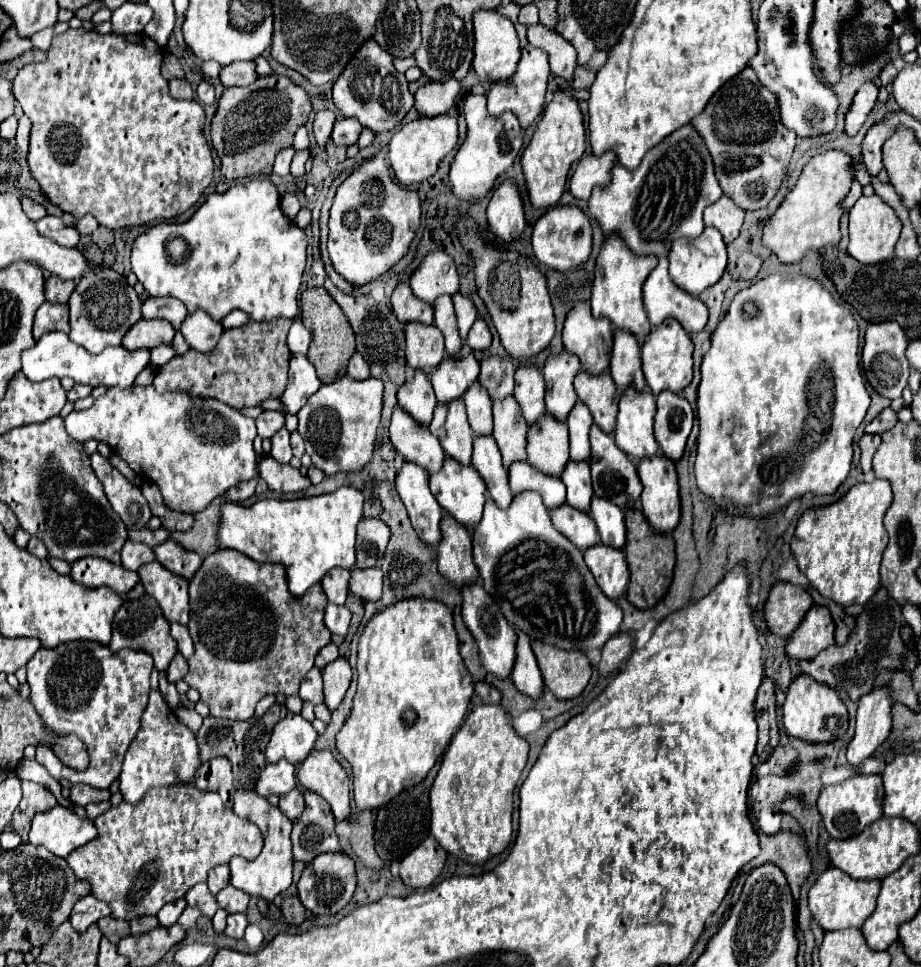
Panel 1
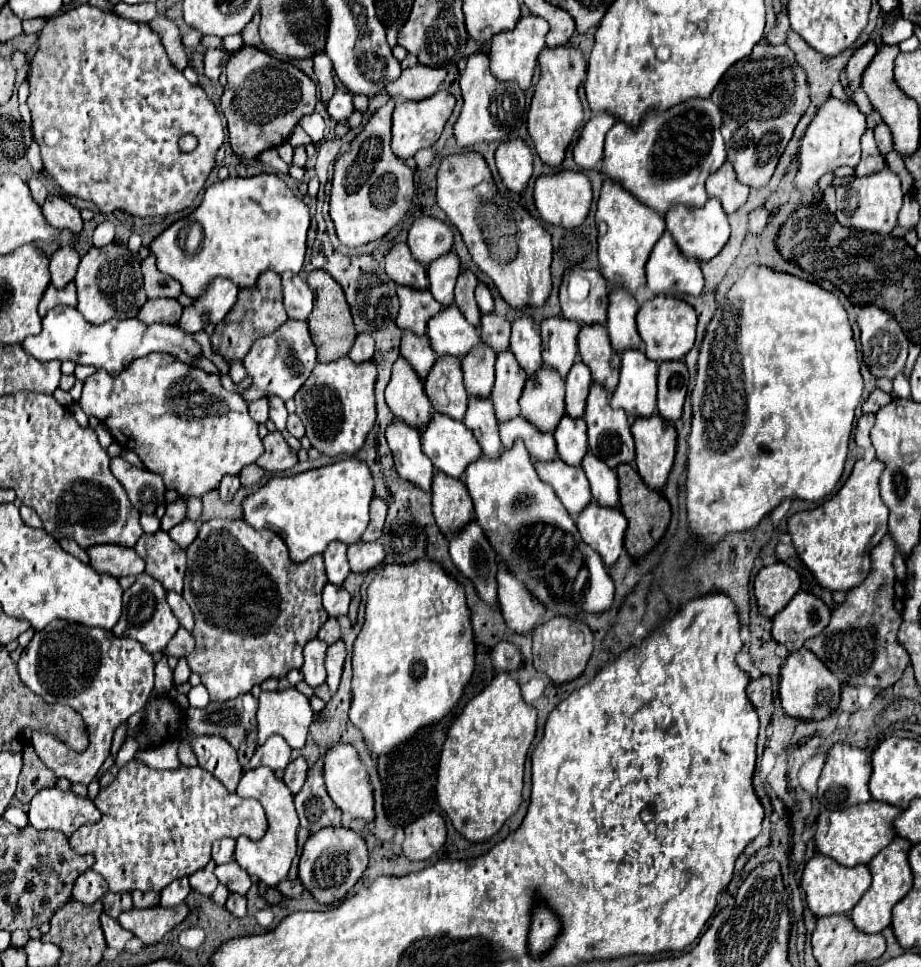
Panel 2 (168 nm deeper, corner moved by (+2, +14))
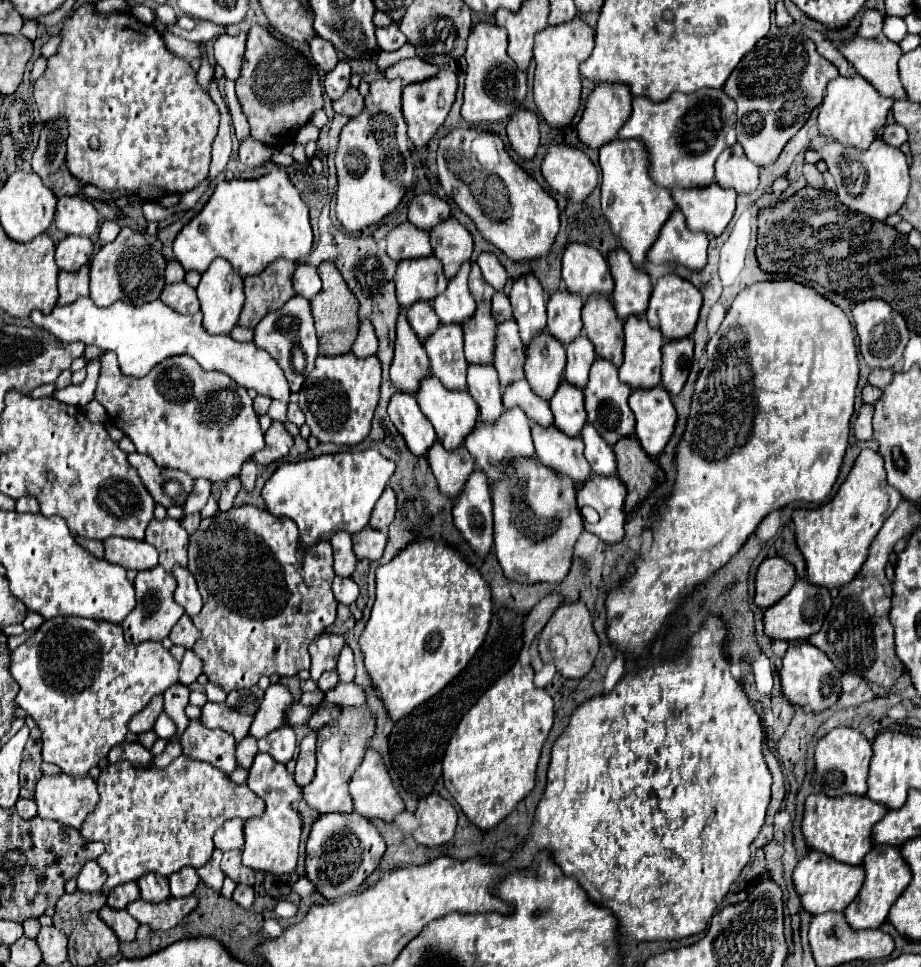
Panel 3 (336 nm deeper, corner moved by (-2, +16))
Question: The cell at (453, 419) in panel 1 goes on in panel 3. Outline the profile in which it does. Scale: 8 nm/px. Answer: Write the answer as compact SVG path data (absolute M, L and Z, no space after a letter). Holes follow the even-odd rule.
M439 324L437 332L425 340L425 350L431 362L431 374L451 392L467 392L467 360L463 356L463 330L453 324Z

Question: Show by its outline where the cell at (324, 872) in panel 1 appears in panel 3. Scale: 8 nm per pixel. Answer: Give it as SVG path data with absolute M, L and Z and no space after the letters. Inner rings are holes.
M357 812L347 816L343 814L327 814L319 816L313 824L309 840L307 840L307 878L313 882L317 892L327 900L335 900L357 890L363 880L377 868L381 856L385 852L385 840L377 832L377 828Z

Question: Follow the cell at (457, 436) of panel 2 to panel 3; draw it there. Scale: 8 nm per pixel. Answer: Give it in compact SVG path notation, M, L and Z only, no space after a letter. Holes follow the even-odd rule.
M429 376L427 380L421 382L417 402L419 402L419 408L425 414L425 418L433 424L437 440L443 444L443 448L447 452L453 452L459 446L463 446L467 436L473 432L473 428L477 424L479 410L477 410L475 400L471 400L469 392L447 392L443 386L439 386L439 380L435 380L433 376Z

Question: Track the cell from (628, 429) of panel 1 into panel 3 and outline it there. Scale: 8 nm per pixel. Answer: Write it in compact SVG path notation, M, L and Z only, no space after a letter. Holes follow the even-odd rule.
M629 318L625 322L625 360L619 368L621 384L627 384L631 390L653 390L661 384L661 348L665 340L647 324L645 318Z

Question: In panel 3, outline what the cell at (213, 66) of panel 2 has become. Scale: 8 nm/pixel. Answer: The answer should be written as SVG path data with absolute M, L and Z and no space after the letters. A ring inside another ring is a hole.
M245 32L237 36L223 34L215 42L215 62L225 70L225 76L231 80L237 80L241 60L245 52Z

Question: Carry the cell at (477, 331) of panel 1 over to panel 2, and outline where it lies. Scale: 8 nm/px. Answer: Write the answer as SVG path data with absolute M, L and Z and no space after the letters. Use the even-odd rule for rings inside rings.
M479 282L477 288L475 288L475 300L479 304L479 310L485 314L485 312L491 312L493 310L493 294L489 290L487 284Z

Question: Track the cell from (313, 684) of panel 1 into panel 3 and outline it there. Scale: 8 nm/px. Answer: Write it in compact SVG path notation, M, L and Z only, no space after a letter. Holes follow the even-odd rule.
M321 634L317 636L311 646L309 646L309 654L311 654L311 678L317 682L321 678L323 672L335 670L337 664L337 656L341 652L341 648L345 646L345 638L339 634Z

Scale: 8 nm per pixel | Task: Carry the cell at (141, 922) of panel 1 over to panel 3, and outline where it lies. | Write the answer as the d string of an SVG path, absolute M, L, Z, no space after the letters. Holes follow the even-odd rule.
M147 874L137 884L139 884L139 890L141 890L141 898L147 900L147 902L163 902L171 896L169 894L169 880L163 878L163 876Z

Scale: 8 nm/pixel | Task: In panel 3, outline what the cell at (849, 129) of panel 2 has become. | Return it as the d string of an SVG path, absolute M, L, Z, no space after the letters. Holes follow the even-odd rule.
M859 74L851 78L839 76L827 84L827 94L817 116L817 128L821 136L833 138L843 146L855 146L855 150L865 152L883 128L893 102L895 100L883 98L879 92L875 92L875 88L871 88L871 84L867 84L867 80L863 80Z

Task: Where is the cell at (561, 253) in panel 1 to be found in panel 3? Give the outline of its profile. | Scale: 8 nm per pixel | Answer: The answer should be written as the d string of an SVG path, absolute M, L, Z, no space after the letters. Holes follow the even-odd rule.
M565 144L549 148L541 172L551 192L567 196L577 204L595 190L599 178L593 162L581 150Z

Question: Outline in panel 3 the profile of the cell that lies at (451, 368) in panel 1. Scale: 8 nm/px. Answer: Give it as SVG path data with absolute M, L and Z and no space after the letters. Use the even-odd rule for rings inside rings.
M469 262L463 266L463 270L457 272L455 278L449 280L443 296L435 298L433 308L443 324L463 326L463 322L475 314L475 300L469 294L467 276L469 276Z

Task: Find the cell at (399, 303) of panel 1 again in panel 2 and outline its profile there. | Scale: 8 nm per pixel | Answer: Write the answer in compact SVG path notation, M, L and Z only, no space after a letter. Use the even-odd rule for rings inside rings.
M405 242L393 244L391 250L385 254L385 270L397 284L411 286L411 288L427 288L427 266L415 262L409 254L409 246Z

